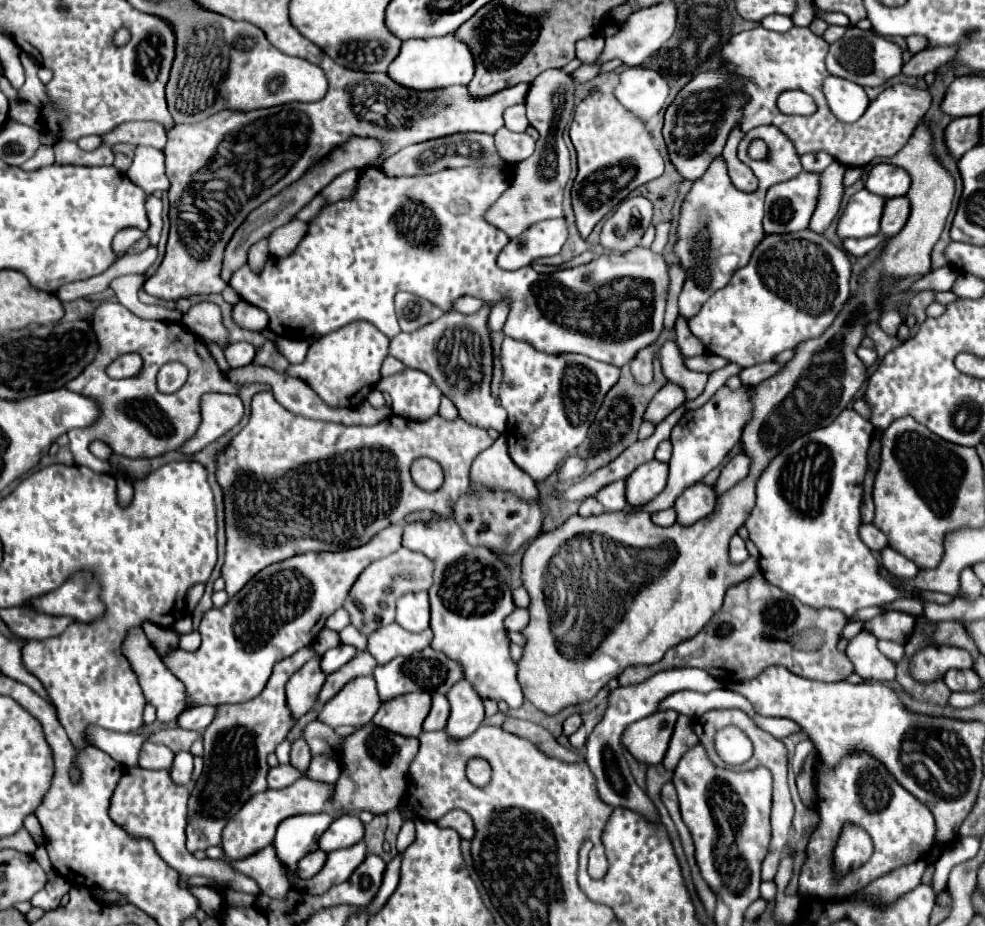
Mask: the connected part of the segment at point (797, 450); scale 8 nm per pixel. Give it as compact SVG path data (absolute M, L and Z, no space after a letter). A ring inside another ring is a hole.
M842 410L826 428L816 428L788 444L756 484L756 506L746 520L750 540L760 550L766 580L806 606L828 606L852 616L866 606L904 598L878 576L878 562L858 538L862 480L874 426L854 410Z

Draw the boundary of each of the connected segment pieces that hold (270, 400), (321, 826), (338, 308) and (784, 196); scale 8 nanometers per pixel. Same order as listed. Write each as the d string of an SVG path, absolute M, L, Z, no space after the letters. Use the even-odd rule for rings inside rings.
M271 390L260 392L252 398L252 412L250 412L250 418L246 428L232 438L232 442L222 450L218 452L216 456L216 480L220 484L220 488L224 490L224 514L226 514L226 560L224 560L224 566L222 566L222 578L226 582L226 592L228 596L234 596L236 592L240 592L244 588L244 584L254 576L258 574L262 568L274 564L274 562L280 562L280 560L286 560L290 556L296 556L296 554L304 554L304 552L324 552L324 550L330 550L330 552L338 552L338 550L348 550L348 548L356 548L356 546L364 546L368 544L380 530L392 526L392 524L400 524L408 514L412 512L422 512L422 510L428 510L428 512L436 512L436 514L452 514L452 506L454 502L458 500L458 496L462 492L466 492L468 488L468 470L472 466L472 462L476 460L476 456L480 452L484 452L488 446L492 446L492 438L488 436L488 432L484 428L476 428L468 422L464 422L462 418L454 420L454 422L448 422L440 416L434 416L426 422L416 422L416 420L404 420L404 418L398 418L398 416L390 416L386 418L384 422L376 424L376 426L338 426L338 424L326 424L326 422L312 422L312 420L304 420L302 416L294 416L292 412L288 412L286 408L282 408L276 400ZM420 456L428 456L428 458L434 458L442 470L444 470L444 484L436 490L436 492L426 492L422 488L418 488L414 482L412 482L412 476L410 476L410 464L420 458Z
M320 812L320 814L296 814L296 816L290 816L284 822L280 822L276 838L274 838L274 846L276 846L276 850L284 850L284 856L280 854L280 858L284 858L284 864L288 866L290 882L294 882L298 878L296 876L296 864L298 864L298 860L304 858L308 852L312 852L312 850L318 848L320 834L324 834L324 830L332 824L332 820L334 820L332 814Z
M364 168L352 198L324 206L308 222L306 236L290 256L270 256L260 272L244 264L232 274L228 284L244 302L260 306L270 316L266 330L290 340L310 340L314 334L324 336L356 320L366 320L388 338L394 338L400 332L394 318L394 294L404 290L430 300L444 314L452 312L454 302L462 296L480 298L490 308L510 298L510 314L504 324L506 336L528 342L546 354L578 352L614 366L628 364L640 348L652 344L662 332L668 292L664 258L648 248L634 248L626 254L602 254L590 264L552 274L538 274L532 266L514 272L502 270L496 264L496 256L508 244L508 236L486 222L484 214L508 188L508 174L512 172L506 170L506 180L494 180L494 174L490 170L490 178L480 178L476 168L448 168L420 176L388 176L380 168Z
M800 172L796 178L788 182L774 184L766 194L766 216L764 216L766 234L786 234L808 228L808 222L816 210L818 196L820 196L820 174L816 172Z

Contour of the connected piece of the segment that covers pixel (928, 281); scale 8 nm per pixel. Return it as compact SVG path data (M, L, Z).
M946 264L938 270L922 276L918 282L914 282L910 294L918 292L918 290L950 290L956 278L958 278L958 270L952 268L950 264Z

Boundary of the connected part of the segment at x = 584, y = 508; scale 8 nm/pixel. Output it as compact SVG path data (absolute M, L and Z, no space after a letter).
M586 498L586 500L580 504L578 512L582 512L582 516L586 518L586 516L592 516L592 514L600 514L600 512L604 512L604 508L596 502L596 498Z

